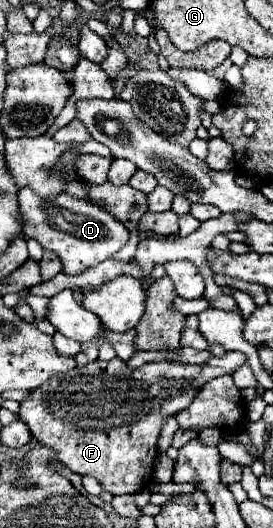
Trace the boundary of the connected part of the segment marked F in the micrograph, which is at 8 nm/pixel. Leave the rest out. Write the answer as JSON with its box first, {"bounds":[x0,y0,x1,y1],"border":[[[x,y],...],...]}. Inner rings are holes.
{"bounds":[19,351,245,495],"border":[[[229,351],[223,357],[211,357],[199,365],[159,361],[145,363],[135,369],[119,357],[113,357],[111,361],[97,359],[85,367],[75,367],[63,375],[55,375],[43,383],[43,387],[37,387],[31,397],[21,403],[19,417],[27,423],[31,435],[39,443],[49,445],[59,453],[59,461],[71,471],[95,477],[111,495],[137,493],[153,479],[151,475],[157,457],[157,437],[163,429],[163,419],[175,417],[179,411],[187,409],[207,381],[221,375],[233,375],[241,365],[245,365],[245,355],[239,351]]]}

